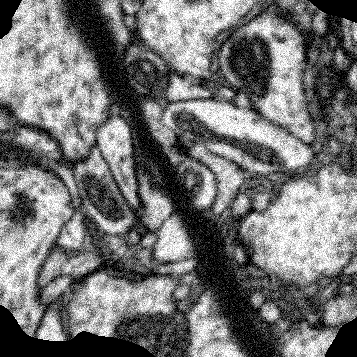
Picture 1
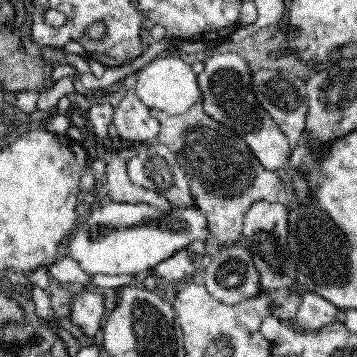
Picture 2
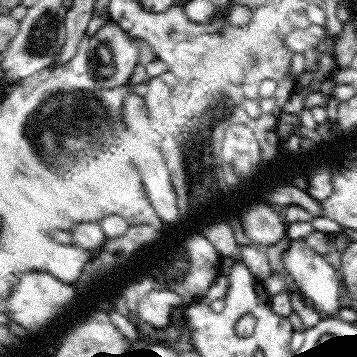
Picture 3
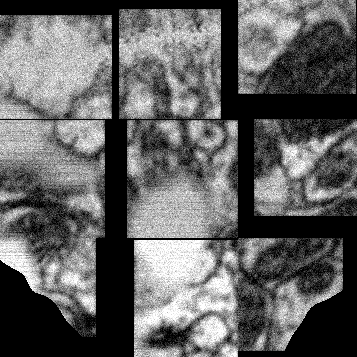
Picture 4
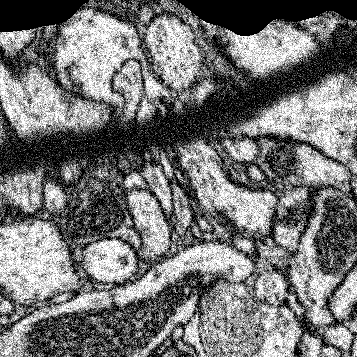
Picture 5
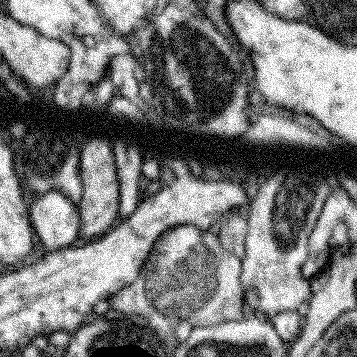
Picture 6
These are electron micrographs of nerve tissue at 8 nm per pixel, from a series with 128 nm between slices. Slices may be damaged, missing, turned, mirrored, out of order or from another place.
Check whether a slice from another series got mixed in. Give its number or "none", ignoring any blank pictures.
3

